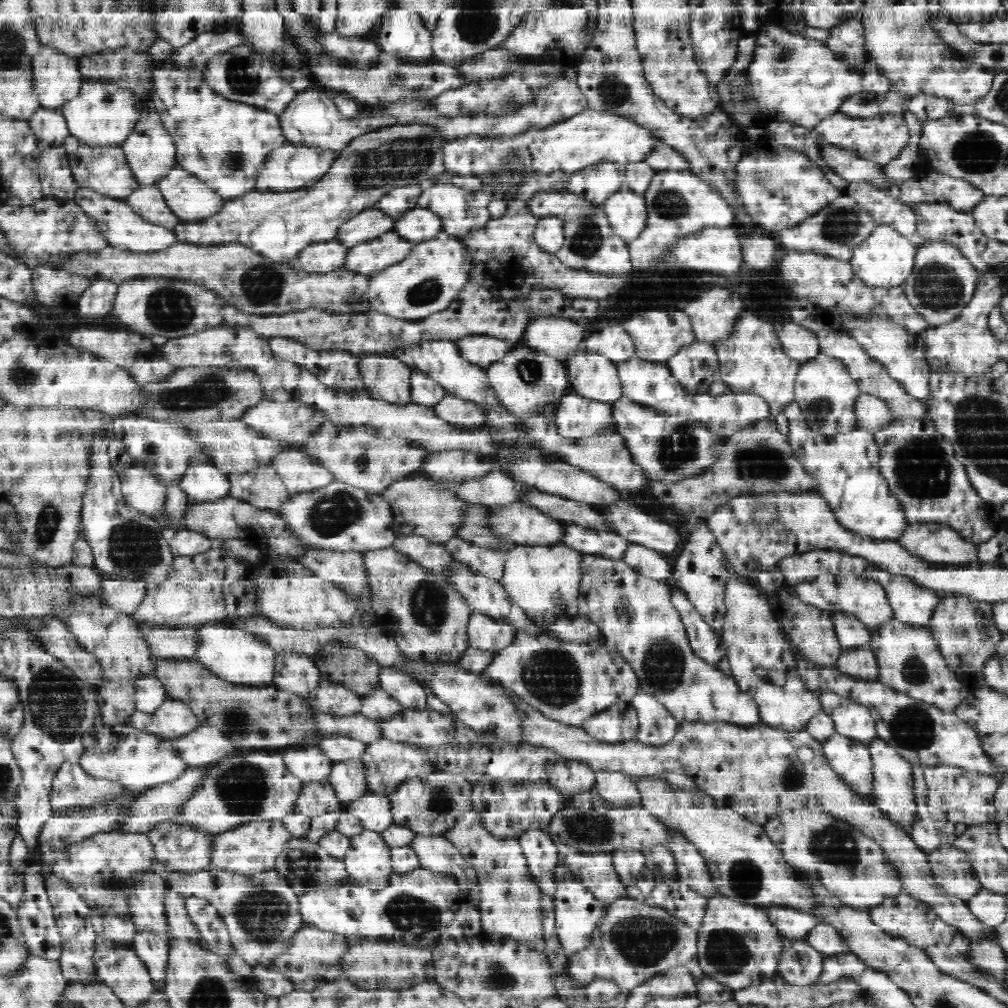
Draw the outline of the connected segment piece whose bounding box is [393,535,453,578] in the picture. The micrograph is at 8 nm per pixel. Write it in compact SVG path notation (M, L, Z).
M402 535L400 539L395 540L393 548L442 578L445 576L444 568L453 562L444 544L430 543L419 535Z

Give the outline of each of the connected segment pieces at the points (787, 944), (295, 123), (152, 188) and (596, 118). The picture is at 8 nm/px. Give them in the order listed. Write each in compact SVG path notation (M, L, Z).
M784 938L778 960L778 976L794 986L814 984L823 969L827 955L806 944L805 939Z
M304 90L299 92L297 98L285 108L280 114L279 121L283 135L286 140L294 144L304 146L317 146L322 150L336 150L339 152L348 146L354 138L362 134L368 134L369 131L388 127L386 116L388 113L378 112L378 114L364 114L364 116L354 116L354 118L344 118L342 114L336 112L336 106L332 106L330 98L322 98L320 90Z
M145 183L144 186L137 186L127 198L127 203L142 218L148 222L159 223L160 226L174 228L179 222L171 207L167 205L159 185Z
M586 109L582 112L564 119L559 123L550 125L548 128L536 129L528 127L522 134L497 137L481 137L480 135L470 135L446 139L444 142L444 167L445 173L461 176L476 176L480 181L486 183L492 176L498 176L502 172L502 160L517 156L524 165L524 180L515 184L509 195L500 196L504 200L520 200L528 202L538 190L558 190L564 191L564 182L570 175L583 170L585 167L593 166L602 162L617 162L621 165L635 163L646 160L648 153L651 153L656 144L659 144L658 135L655 131L648 130L647 127L640 126L632 118L624 118L623 115L612 114L608 111L594 111Z

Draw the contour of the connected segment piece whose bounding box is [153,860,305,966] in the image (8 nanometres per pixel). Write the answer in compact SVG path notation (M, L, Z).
M154 860L153 870L166 881L169 890L185 897L206 898L212 906L216 906L218 912L224 916L224 922L228 924L232 946L236 946L236 952L250 966L272 966L276 954L284 954L284 946L288 946L292 935L305 924L300 914L298 896L294 894L295 890L288 886L288 881L282 874L274 870L260 872L254 876L230 874L220 870L212 870L212 874L210 870L202 870L196 874L180 874L158 860Z

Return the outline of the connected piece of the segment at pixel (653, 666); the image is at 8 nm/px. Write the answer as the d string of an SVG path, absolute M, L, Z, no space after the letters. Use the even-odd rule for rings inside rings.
M584 555L581 560L582 571L580 596L577 609L580 617L587 617L600 628L605 642L614 644L618 654L628 661L634 669L639 688L652 693L656 700L663 704L672 716L680 723L688 722L724 722L736 725L754 727L764 725L758 714L758 704L747 692L741 691L736 679L724 675L716 665L700 659L690 647L686 627L683 625L679 611L672 604L670 588L664 581L644 577L638 574L623 560L600 557L599 555Z

